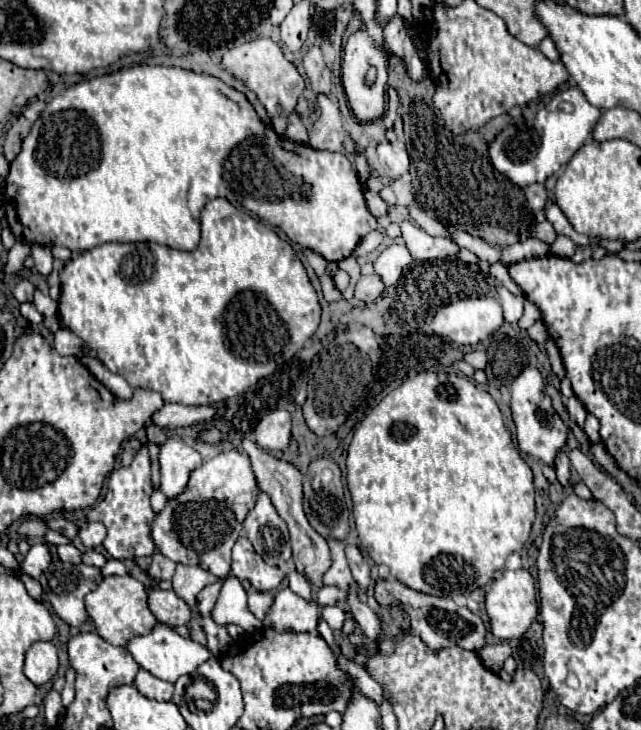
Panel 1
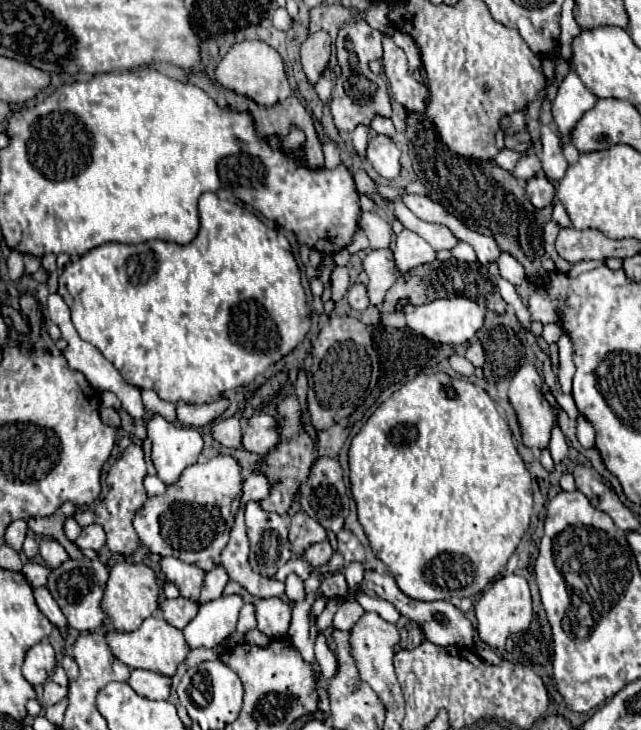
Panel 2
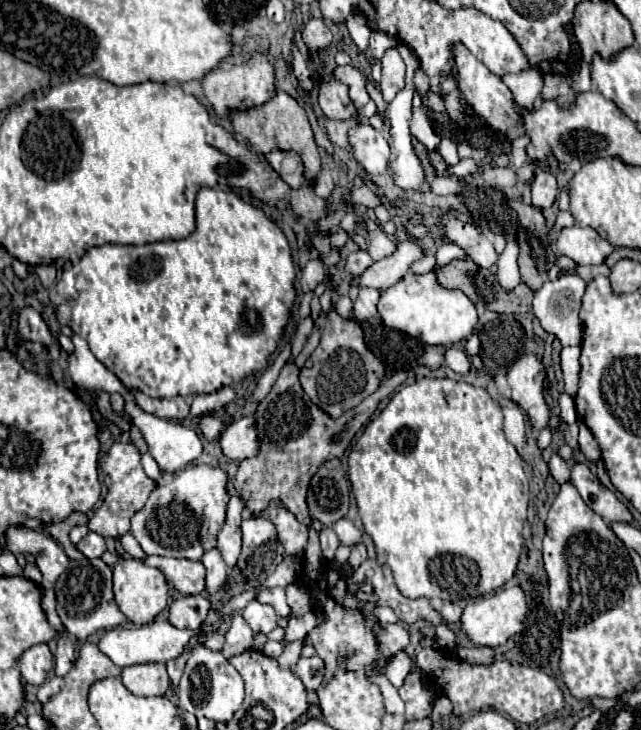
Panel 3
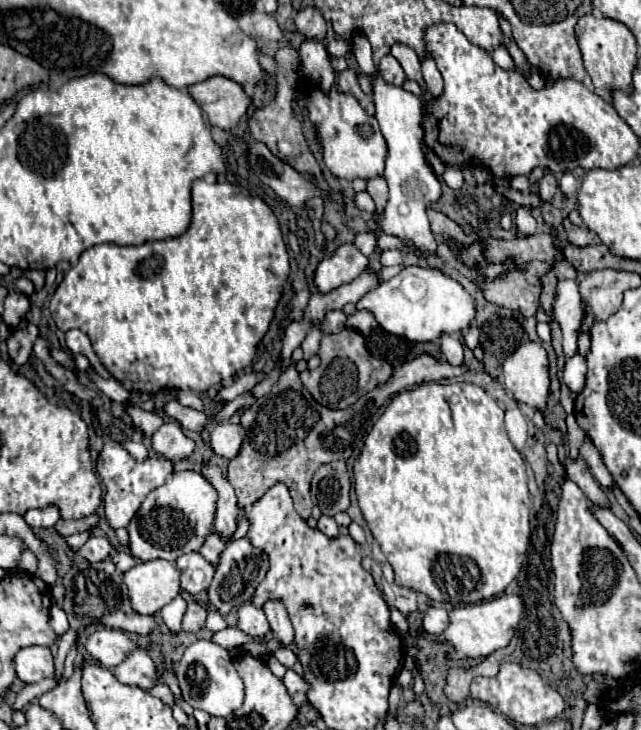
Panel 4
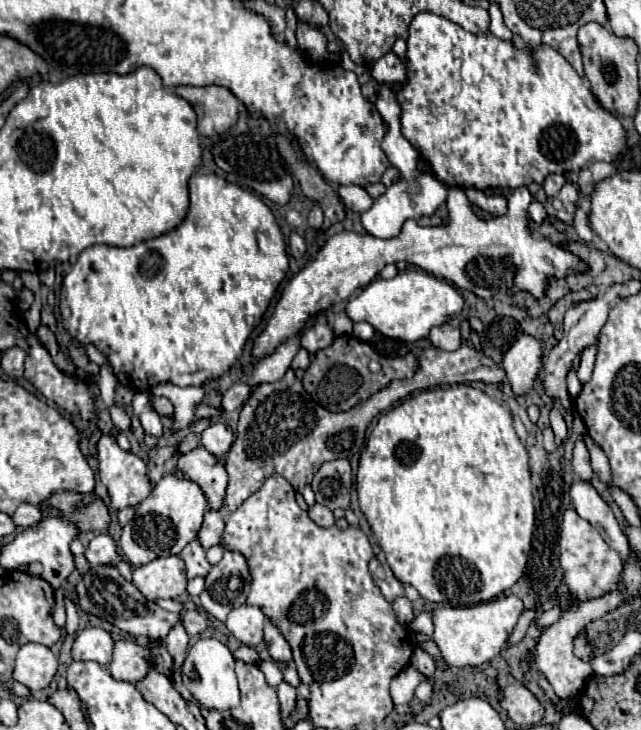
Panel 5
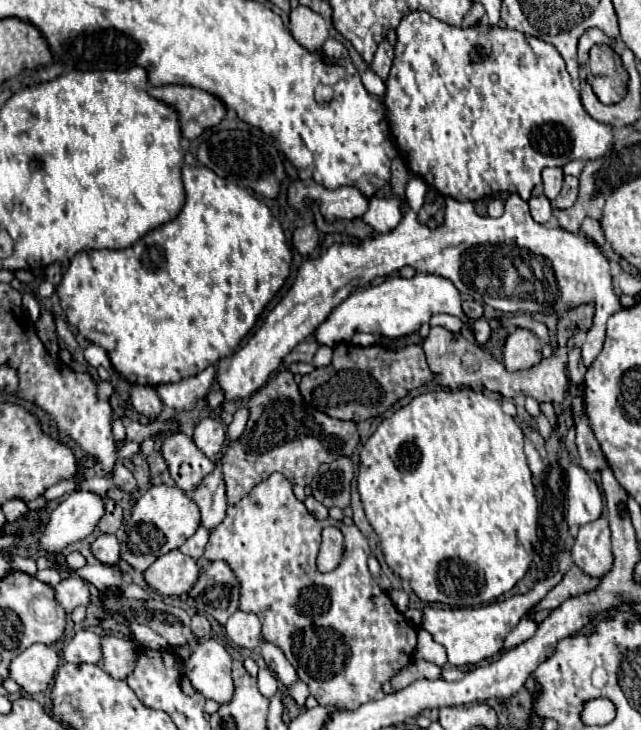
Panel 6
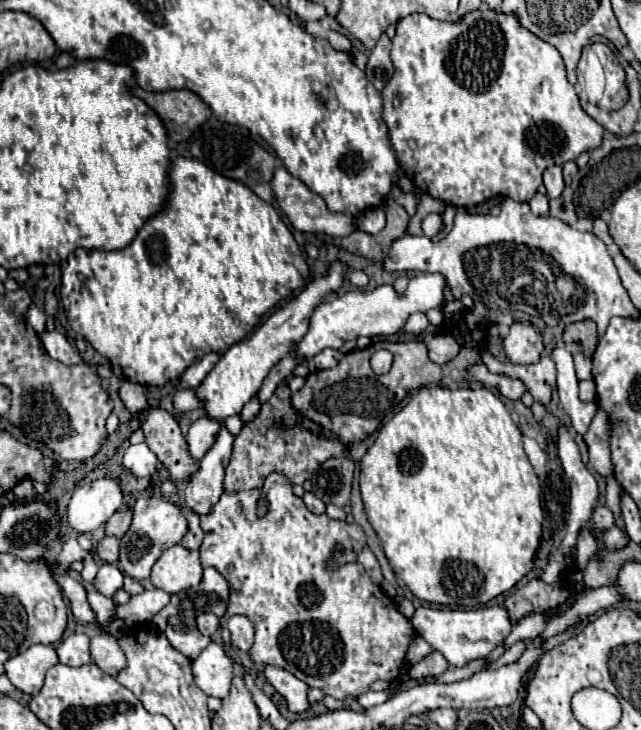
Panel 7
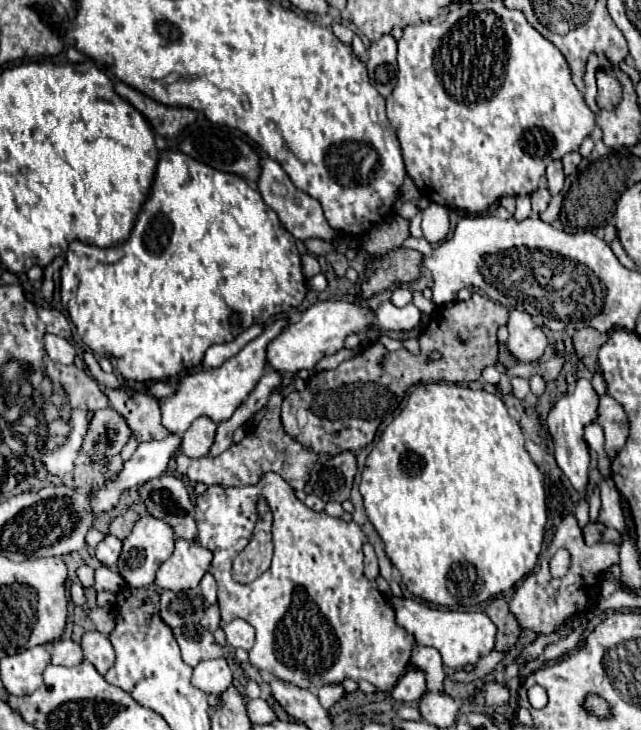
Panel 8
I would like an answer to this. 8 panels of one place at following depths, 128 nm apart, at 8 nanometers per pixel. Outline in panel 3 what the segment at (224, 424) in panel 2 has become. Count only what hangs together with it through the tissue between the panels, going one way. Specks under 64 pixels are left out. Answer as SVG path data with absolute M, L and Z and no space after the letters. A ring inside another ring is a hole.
M202 414L198 418L198 426L200 426L200 430L202 430L202 434L204 434L206 440L216 442L218 436L220 436L220 432L222 432L222 428L224 428L224 422L218 420L218 418L214 418L214 416L210 416L210 414Z

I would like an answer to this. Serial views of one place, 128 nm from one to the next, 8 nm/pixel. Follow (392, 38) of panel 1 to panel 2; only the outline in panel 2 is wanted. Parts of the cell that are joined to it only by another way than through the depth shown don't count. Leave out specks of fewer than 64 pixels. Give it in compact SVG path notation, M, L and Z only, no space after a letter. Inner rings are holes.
M392 36L384 38L382 68L388 78L392 98L402 104L408 114L424 114L428 104L428 88L408 74L406 54L394 44Z

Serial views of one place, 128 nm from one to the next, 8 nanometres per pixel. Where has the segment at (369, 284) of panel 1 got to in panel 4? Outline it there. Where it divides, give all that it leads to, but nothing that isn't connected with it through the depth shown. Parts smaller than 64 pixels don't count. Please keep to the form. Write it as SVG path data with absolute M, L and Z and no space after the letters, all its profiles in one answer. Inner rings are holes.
M334 310L330 314L326 314L320 330L322 334L338 334L344 330L344 322L346 322L346 316L342 310Z

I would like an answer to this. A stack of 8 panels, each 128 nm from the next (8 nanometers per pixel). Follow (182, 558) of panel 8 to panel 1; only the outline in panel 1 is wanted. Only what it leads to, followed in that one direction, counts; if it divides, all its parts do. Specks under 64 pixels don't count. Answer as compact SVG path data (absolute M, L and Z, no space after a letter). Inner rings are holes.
M106 576L102 584L86 596L86 610L98 634L112 646L126 646L130 638L148 634L156 626L156 616L148 608L148 588L132 576Z

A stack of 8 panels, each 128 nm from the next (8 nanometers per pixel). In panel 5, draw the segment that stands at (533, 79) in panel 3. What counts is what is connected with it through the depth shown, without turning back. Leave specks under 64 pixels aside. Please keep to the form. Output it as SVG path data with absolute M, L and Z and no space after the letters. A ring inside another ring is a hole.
M490 2L488 6L488 14L490 14L490 32L502 40L510 40L512 38L512 32L504 26L502 22L502 12L500 12L500 6L496 2Z

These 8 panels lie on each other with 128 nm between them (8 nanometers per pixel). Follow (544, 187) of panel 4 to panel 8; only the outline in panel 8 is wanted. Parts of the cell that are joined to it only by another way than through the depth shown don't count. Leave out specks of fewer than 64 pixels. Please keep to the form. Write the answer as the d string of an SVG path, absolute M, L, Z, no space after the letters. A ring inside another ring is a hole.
M554 160L552 164L548 164L546 178L548 178L548 190L552 192L552 196L556 196L562 190L562 184L564 184L564 178L566 178L560 160Z

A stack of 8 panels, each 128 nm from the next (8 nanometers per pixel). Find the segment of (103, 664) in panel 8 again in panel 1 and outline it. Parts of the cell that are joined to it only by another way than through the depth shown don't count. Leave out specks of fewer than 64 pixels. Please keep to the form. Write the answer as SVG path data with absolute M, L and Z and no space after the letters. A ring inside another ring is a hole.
M138 670L136 674L136 680L134 680L134 686L138 688L138 692L146 698L152 698L152 700L172 700L172 694L174 694L174 684L170 682L164 682L156 676L152 676L150 672L146 670Z

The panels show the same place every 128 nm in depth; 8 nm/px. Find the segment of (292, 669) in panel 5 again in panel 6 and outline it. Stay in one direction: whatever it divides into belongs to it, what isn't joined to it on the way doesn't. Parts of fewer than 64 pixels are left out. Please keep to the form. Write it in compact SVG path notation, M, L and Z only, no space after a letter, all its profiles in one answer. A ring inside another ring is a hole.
M298 680L298 682L288 690L288 694L296 700L296 704L298 704L298 706L304 706L306 698L310 696L310 690L308 690L308 686L306 686L302 680Z

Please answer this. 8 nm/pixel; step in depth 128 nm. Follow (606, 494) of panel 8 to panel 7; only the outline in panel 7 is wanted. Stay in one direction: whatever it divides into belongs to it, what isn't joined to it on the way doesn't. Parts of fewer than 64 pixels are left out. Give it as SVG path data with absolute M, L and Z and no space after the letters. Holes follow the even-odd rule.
M598 504L598 506L594 508L592 522L594 522L596 530L608 530L608 528L614 528L616 518L614 518L614 512L612 512L606 504Z

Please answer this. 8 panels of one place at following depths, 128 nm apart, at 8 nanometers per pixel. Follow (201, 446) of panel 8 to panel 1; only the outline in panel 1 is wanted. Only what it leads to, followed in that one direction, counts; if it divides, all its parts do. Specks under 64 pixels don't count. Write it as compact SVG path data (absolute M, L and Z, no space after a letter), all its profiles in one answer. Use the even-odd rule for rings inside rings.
M274 410L254 428L256 444L268 452L280 452L290 442L290 412Z

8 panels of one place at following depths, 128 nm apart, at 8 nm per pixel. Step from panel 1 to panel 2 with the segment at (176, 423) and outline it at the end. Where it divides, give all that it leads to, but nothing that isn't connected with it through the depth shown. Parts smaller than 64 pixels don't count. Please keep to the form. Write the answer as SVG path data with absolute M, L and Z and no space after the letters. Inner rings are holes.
M220 398L216 402L210 402L210 404L186 404L186 402L178 402L178 420L180 424L184 426L192 426L192 428L198 428L198 426L206 426L210 422L214 422L218 416L224 414L224 410L228 408L228 400L226 398Z

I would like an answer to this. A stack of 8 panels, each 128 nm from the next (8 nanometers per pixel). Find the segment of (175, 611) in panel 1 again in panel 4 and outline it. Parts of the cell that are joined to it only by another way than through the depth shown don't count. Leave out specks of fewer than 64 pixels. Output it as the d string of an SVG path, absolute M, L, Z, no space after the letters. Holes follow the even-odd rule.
M188 602L188 610L184 614L184 620L182 620L182 630L184 632L198 632L200 628L204 628L204 622L206 622L206 608L200 606L198 602Z

